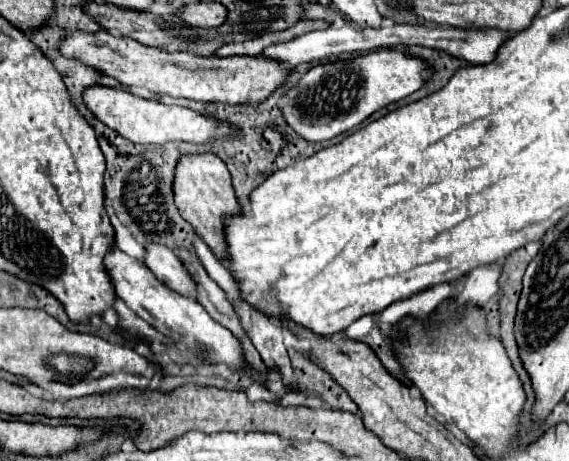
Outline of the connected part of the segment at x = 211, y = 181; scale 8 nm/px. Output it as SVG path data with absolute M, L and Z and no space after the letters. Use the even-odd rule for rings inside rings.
M213 153L201 155L183 155L177 161L173 175L173 199L185 221L189 221L195 233L211 247L217 257L225 257L225 241L223 241L223 217L239 213L239 203L231 185L229 171L225 163Z

